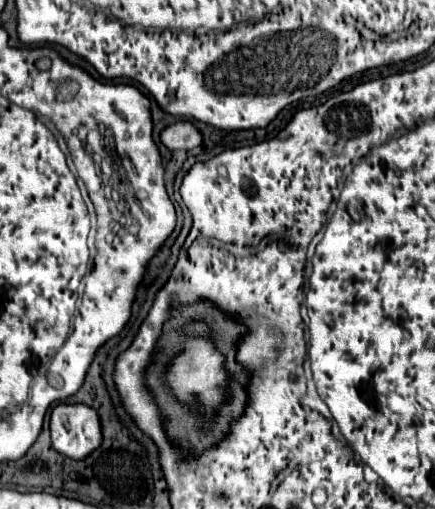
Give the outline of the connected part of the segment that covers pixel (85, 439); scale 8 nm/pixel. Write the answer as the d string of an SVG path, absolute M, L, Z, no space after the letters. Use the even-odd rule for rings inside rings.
M59 403L51 411L49 429L55 451L69 459L85 459L101 443L99 417L83 403Z

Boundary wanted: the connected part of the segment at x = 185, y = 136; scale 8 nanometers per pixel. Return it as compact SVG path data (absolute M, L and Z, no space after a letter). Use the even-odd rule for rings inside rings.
M193 123L169 125L161 131L159 137L161 137L161 143L171 151L175 151L175 149L193 149L193 147L201 145L201 135L193 127Z

